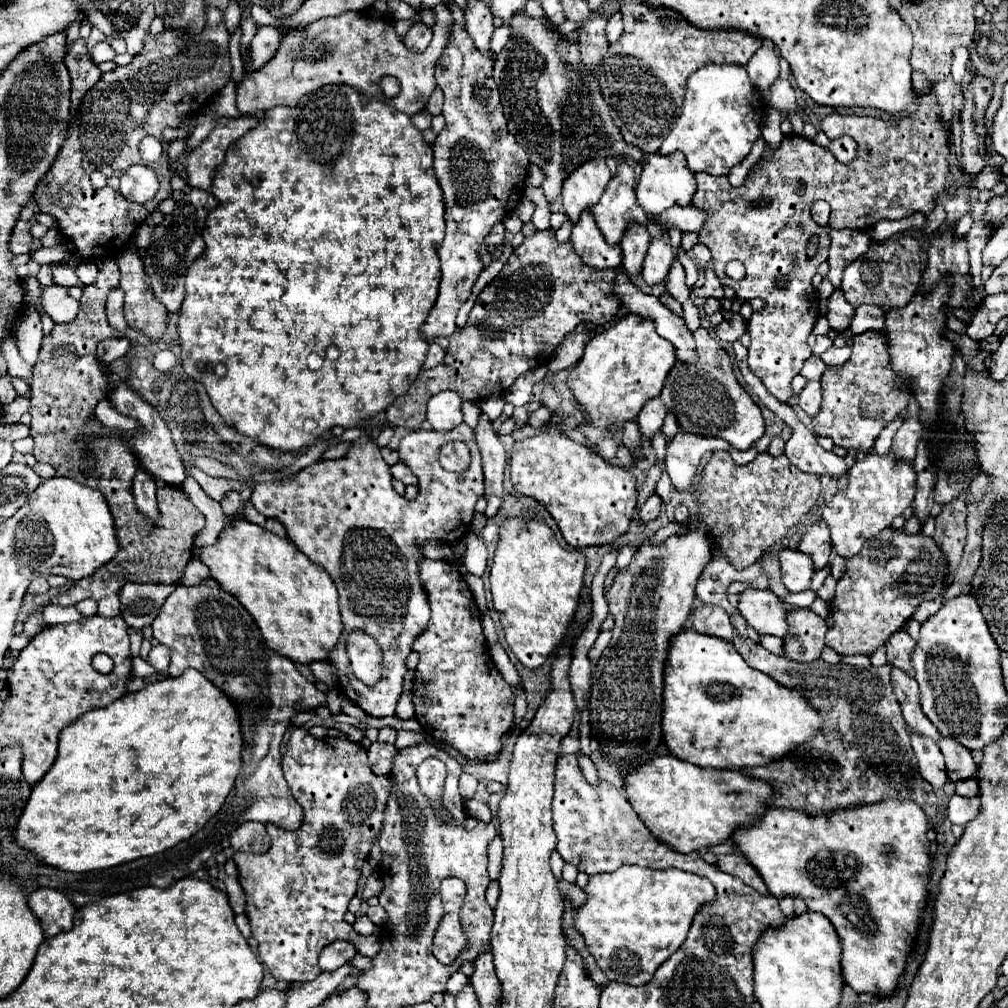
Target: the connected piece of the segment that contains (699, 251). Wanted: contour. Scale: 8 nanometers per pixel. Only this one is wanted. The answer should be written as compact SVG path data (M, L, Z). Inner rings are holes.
M697 243L697 245L693 247L693 255L695 255L695 259L697 259L697 265L707 269L707 265L709 265L709 261L711 261L711 253L709 253L709 249L707 249L705 245Z

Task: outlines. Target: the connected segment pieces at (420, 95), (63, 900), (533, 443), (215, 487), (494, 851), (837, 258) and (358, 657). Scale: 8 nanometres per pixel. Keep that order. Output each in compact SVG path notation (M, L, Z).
M439 3L433 7L435 25L432 29L431 45L423 53L409 51L393 29L389 19L369 19L359 11L347 11L339 17L325 17L311 23L307 29L289 31L275 57L259 71L247 75L237 87L237 109L243 115L273 109L277 105L297 105L299 99L323 85L351 85L363 97L375 99L379 81L383 75L393 75L401 81L401 93L395 99L385 99L379 89L379 99L393 105L401 113L413 115L427 107L431 93L437 87L433 77L435 65L451 39L453 17L447 5Z
M35 889L29 895L31 911L41 919L47 937L53 937L61 931L73 927L73 917L77 907L71 905L71 899L59 889Z
M555 427L513 445L511 481L519 493L547 507L571 547L613 543L629 531L637 505L635 477L625 467L605 463L583 443L565 437Z
M197 467L191 469L191 477L205 489L205 493L207 493L209 497L215 497L217 501L222 499L226 493L229 493L229 489L237 489L239 493L243 491L243 483L233 481L233 479L211 477L203 473L201 469L197 469Z
M499 835L489 843L489 865L487 865L487 871L489 871L489 877L491 879L497 879L499 877L499 865L503 861L503 841L499 841Z
M831 229L831 247L829 247L829 281L839 287L841 273L845 265L857 260L869 249L871 237L861 229Z
M353 631L347 639L347 653L357 679L361 679L367 685L379 683L383 671L383 651L371 635Z

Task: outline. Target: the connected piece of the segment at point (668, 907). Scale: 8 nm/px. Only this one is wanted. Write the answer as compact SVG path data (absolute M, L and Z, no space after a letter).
M623 865L613 873L591 875L585 891L587 903L577 911L575 927L583 933L587 949L593 953L597 965L605 969L607 977L611 981L621 981L629 985L649 983L657 967L683 945L691 921L701 905L715 901L715 889L705 877L679 869L647 869L637 865Z

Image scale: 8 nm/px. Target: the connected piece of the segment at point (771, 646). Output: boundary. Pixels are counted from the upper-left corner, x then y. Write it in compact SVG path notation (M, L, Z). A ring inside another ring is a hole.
M759 633L759 643L761 647L765 647L767 651L775 653L775 655L781 655L781 639L779 637L767 637L767 633Z

